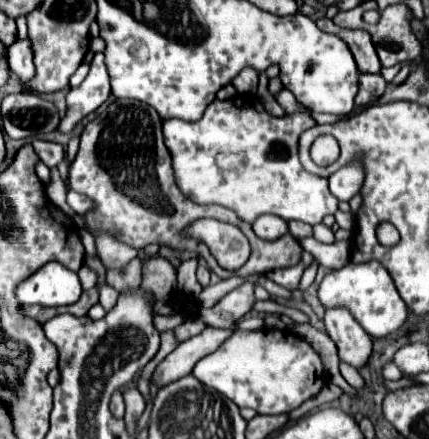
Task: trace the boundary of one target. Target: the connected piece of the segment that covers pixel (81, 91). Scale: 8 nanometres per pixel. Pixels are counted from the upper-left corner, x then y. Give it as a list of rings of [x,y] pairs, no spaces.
[[[98,52],[94,54],[94,60],[90,62],[90,72],[86,76],[86,80],[78,86],[72,88],[66,96],[68,102],[68,112],[62,118],[58,132],[62,134],[70,134],[76,126],[78,120],[82,120],[86,114],[94,112],[94,108],[98,108],[100,104],[104,104],[110,96],[110,76],[106,72],[106,64],[104,64],[104,54]]]

